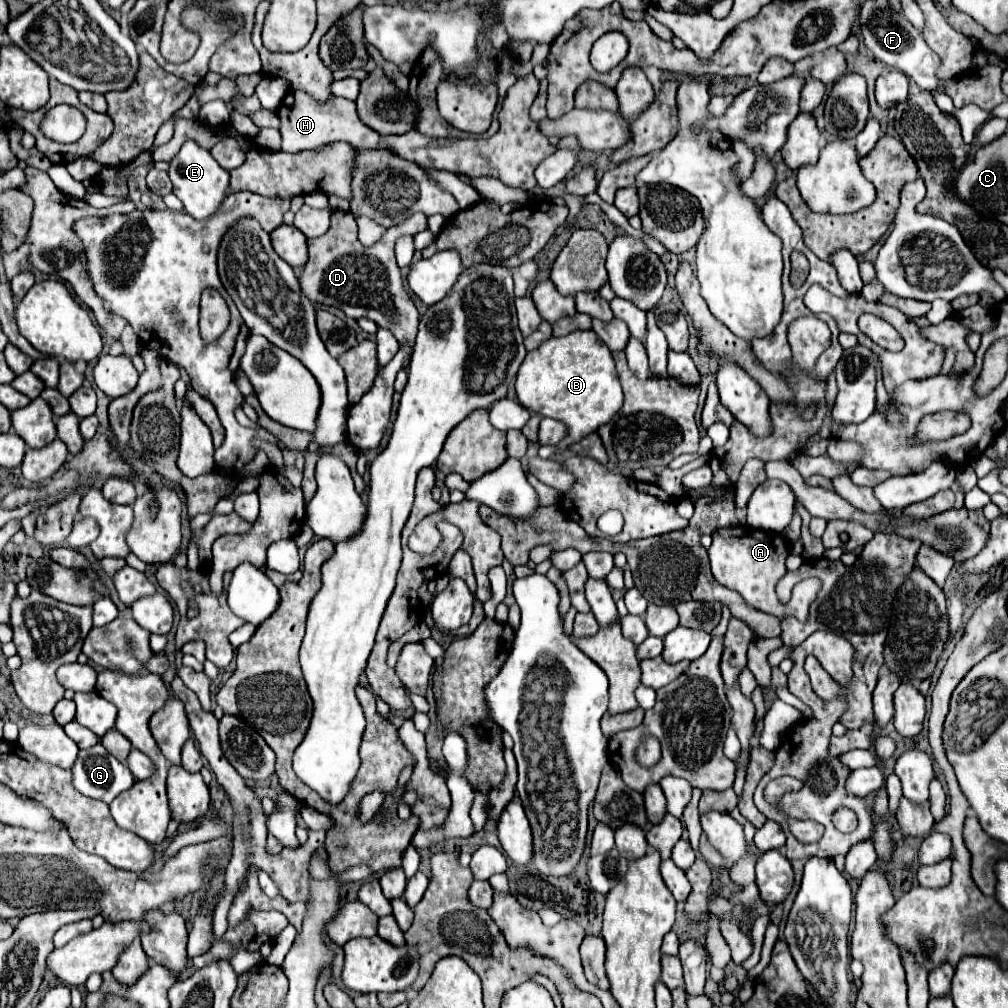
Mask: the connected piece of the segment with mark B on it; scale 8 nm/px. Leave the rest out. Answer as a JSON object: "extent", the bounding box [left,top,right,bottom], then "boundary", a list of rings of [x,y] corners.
{"extent":[515,330,623,448],"boundary":[[[575,330],[563,338],[549,338],[539,348],[527,352],[515,380],[515,392],[519,404],[523,404],[529,412],[535,412],[539,416],[547,416],[553,420],[559,420],[567,426],[567,436],[563,440],[565,448],[575,444],[577,440],[597,432],[601,424],[607,424],[623,404],[623,392],[621,384],[615,372],[615,362],[611,356],[611,350],[597,340],[597,334],[593,330]]]}

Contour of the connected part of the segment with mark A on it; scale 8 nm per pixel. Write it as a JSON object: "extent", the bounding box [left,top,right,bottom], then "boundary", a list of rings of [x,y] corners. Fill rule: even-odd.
{"extent":[707,526,821,622],"boundary":[[[731,526],[731,528],[717,528],[717,532],[711,534],[713,544],[707,550],[711,572],[719,584],[723,584],[729,590],[737,590],[751,606],[755,606],[761,612],[773,614],[780,620],[785,616],[795,616],[797,620],[805,622],[809,614],[809,606],[817,598],[817,592],[821,590],[821,580],[809,578],[801,580],[793,588],[793,596],[789,604],[781,604],[775,594],[777,582],[785,576],[785,558],[789,556],[791,542],[785,540],[783,534],[777,532],[759,532],[749,526]]]}

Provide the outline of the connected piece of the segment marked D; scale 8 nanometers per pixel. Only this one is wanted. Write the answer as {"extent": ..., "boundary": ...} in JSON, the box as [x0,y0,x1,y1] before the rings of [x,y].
{"extent":[299,210,427,348],"boundary":[[[333,210],[331,228],[323,236],[309,240],[309,260],[299,278],[303,294],[309,296],[311,302],[343,310],[349,318],[375,320],[377,326],[393,332],[399,346],[413,348],[419,326],[419,312],[403,288],[403,278],[395,262],[393,246],[399,236],[415,236],[421,230],[427,230],[427,216],[415,212],[409,216],[409,220],[387,228],[373,246],[363,246],[357,238],[357,222],[353,214]]]}

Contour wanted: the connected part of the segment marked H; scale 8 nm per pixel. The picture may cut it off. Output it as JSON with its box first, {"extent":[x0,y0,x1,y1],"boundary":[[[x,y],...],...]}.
{"extent":[277,90,381,152],"boundary":[[[289,90],[279,108],[281,110],[277,110],[277,116],[281,120],[279,132],[281,132],[281,150],[283,152],[315,150],[315,148],[321,148],[325,144],[339,142],[339,140],[349,142],[357,150],[365,150],[365,148],[377,148],[377,142],[381,140],[381,136],[377,132],[373,132],[371,128],[361,124],[361,120],[357,118],[357,112],[355,112],[355,102],[345,100],[345,98],[333,98],[331,102],[321,106],[309,94]]]}

